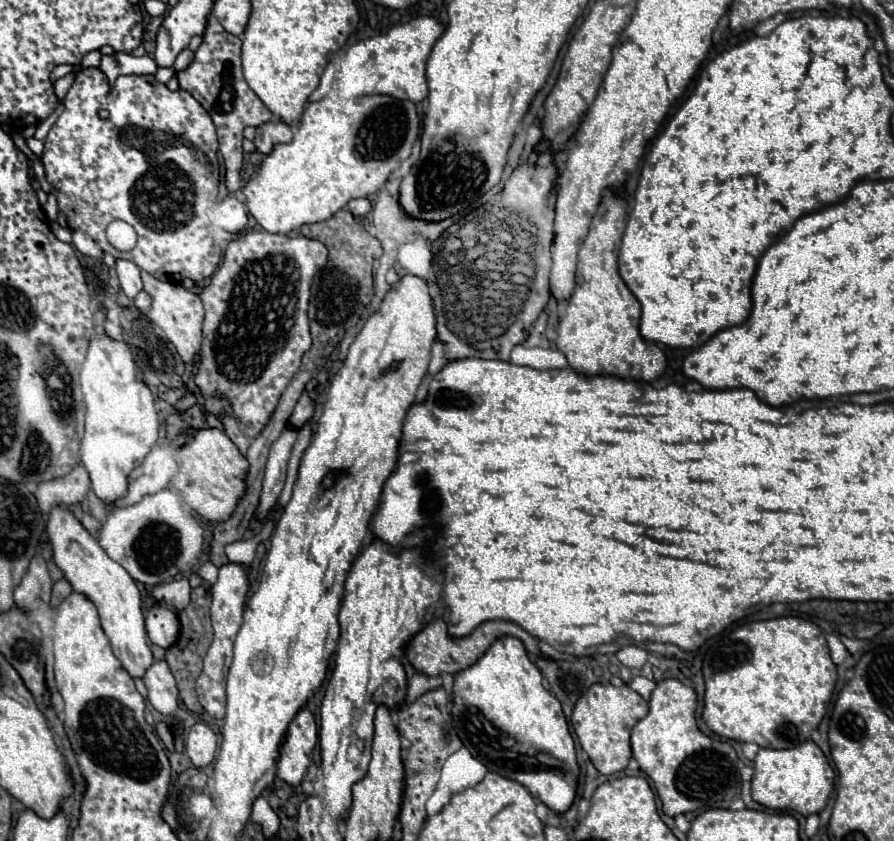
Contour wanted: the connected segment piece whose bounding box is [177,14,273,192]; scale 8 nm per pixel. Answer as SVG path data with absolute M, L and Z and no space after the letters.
M209 14L207 28L203 34L203 42L195 52L193 62L177 72L179 88L187 90L211 116L217 136L219 136L219 152L225 160L227 170L227 190L237 192L241 188L239 170L243 166L243 128L245 126L261 126L265 120L271 120L273 114L267 110L267 106L261 102L261 98L247 86L241 70L241 40L229 32L223 30L219 20Z

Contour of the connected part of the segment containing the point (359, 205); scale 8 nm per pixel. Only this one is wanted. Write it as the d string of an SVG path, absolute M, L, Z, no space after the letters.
M355 198L347 204L347 208L351 210L353 216L365 216L371 210L371 202L367 198Z

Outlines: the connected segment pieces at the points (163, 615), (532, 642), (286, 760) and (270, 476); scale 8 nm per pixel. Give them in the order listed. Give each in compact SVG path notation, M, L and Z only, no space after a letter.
M153 606L147 612L145 626L147 626L149 640L161 648L169 648L175 644L181 631L177 612L163 608L163 606Z
M433 620L429 626L425 626L409 644L407 644L407 658L409 662L423 674L427 676L439 676L443 672L447 674L457 674L465 668L469 668L471 664L475 664L483 654L485 650L497 640L497 638L503 638L503 636L513 636L513 638L519 638L527 652L531 652L533 656L543 656L539 652L539 646L537 646L537 640L533 636L529 636L521 626L513 624L513 622L507 622L507 620L491 620L491 622L485 622L481 624L481 628L475 628L469 636L465 636L465 640L453 640L447 632L447 626L443 620Z
M303 708L291 722L285 742L281 746L281 756L277 762L277 778L291 786L299 786L313 756L317 744L317 724L309 708Z
M285 426L281 436L271 444L269 460L267 460L267 466L265 466L261 504L257 508L257 518L263 518L267 514L267 510L275 506L275 502L277 502L281 490L283 490L285 470L287 470L287 462L289 462L295 438L297 438L297 428Z

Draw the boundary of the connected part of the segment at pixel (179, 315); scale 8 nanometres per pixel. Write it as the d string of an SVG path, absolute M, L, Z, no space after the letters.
M147 272L141 274L143 284L145 284L145 292L153 298L153 306L149 312L149 318L155 326L159 326L165 336L175 344L179 356L183 358L183 362L191 362L193 356L199 352L201 348L201 324L203 324L203 304L199 300L199 296L179 284L171 284L171 282L163 282L157 280L153 276L149 276Z

